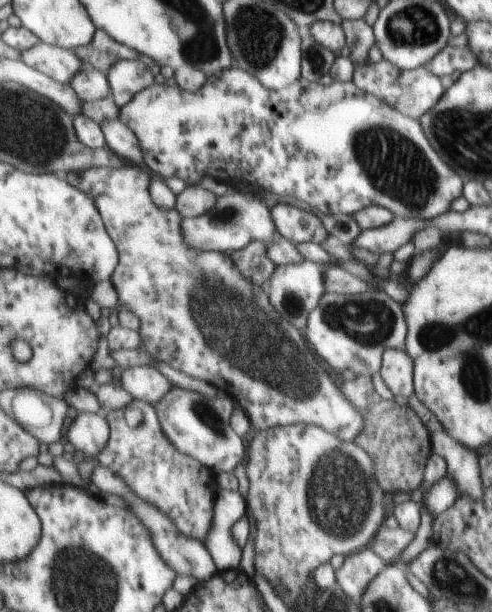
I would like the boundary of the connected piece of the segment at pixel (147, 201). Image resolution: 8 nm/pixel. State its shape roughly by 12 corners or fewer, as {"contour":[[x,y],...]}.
{"contour":[[146,168],[64,177],[120,254],[143,347],[253,433],[364,417],[229,252],[186,246]]}

